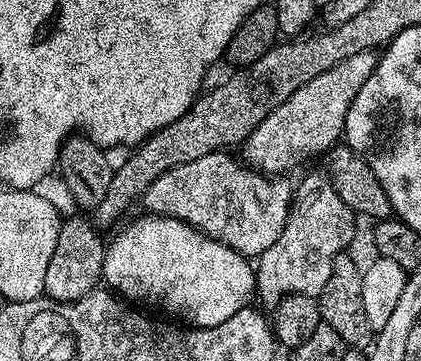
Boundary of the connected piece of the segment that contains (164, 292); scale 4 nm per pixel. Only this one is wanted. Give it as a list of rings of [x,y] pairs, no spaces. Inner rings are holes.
[[[142,216],[137,218],[132,225],[124,224],[118,230],[120,233],[116,235],[115,242],[112,245],[110,242],[106,246],[107,254],[103,260],[103,281],[111,284],[112,286],[108,286],[120,298],[126,299],[136,306],[148,305],[151,309],[160,309],[163,312],[160,314],[197,329],[217,327],[217,323],[225,323],[225,319],[229,319],[229,315],[237,315],[237,311],[246,309],[252,304],[257,293],[255,271],[252,262],[242,253],[213,239],[200,229],[194,229],[189,223],[176,217]]]

